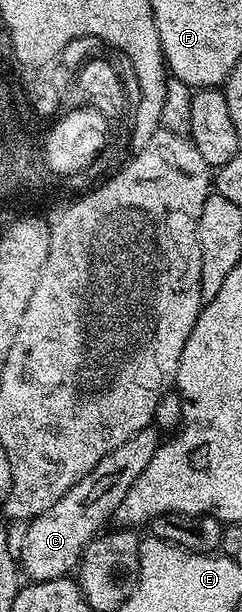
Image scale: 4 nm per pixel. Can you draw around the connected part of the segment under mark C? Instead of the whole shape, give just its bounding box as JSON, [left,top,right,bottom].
[18,426,161,582]

